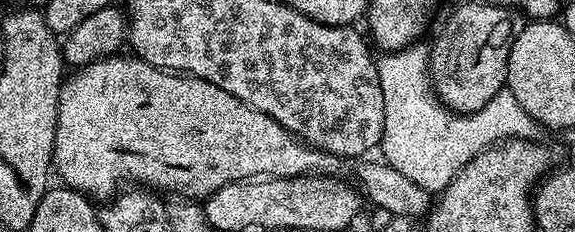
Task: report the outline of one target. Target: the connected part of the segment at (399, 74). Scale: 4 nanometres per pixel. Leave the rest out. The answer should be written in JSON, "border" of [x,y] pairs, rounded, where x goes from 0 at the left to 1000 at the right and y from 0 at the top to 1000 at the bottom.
{"border":[[[725,185],[654,246],[657,358],[664,358],[668,414],[668,591],[657,642],[668,655],[666,690],[685,737],[699,737],[706,772],[727,789],[743,832],[763,841],[817,685],[873,608],[937,595],[943,543],[915,496],[915,461],[894,427],[882,375],[870,384],[838,478],[793,487],[779,470],[753,388],[744,310],[746,224],[743,190]]]}

